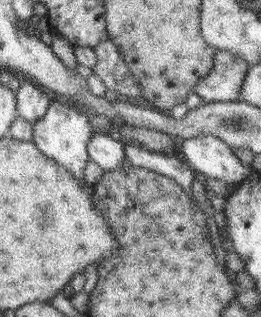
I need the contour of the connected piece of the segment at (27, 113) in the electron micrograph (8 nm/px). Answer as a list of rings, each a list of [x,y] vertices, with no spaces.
[[[22,78],[20,87],[16,93],[17,111],[19,117],[30,123],[44,117],[52,96],[31,81]]]

